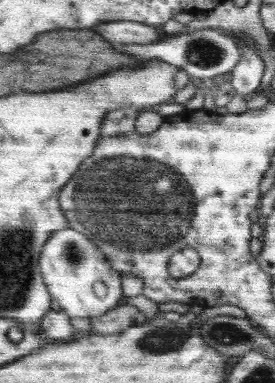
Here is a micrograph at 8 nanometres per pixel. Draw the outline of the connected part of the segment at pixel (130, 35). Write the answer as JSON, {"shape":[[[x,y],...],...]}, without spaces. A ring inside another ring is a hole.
{"shape":[[[108,22],[104,26],[94,28],[100,36],[108,38],[108,42],[122,42],[122,44],[148,44],[163,36],[161,29],[144,23]]]}

